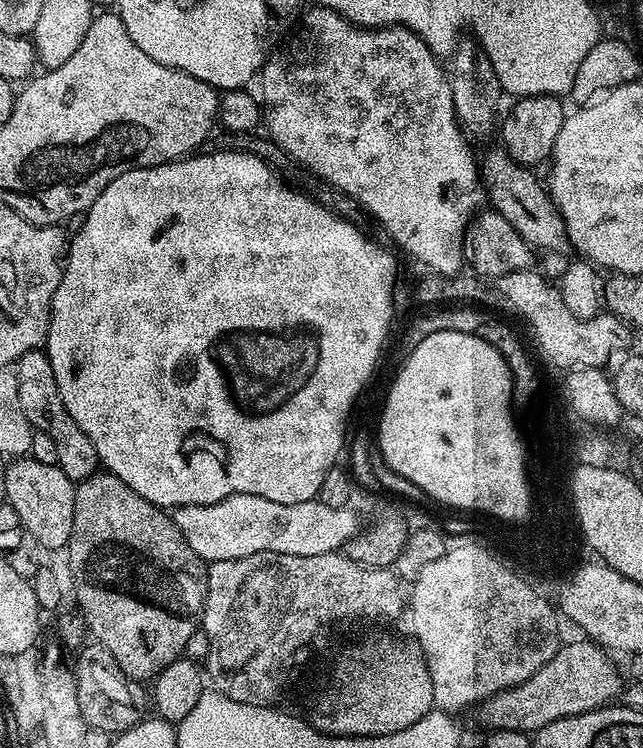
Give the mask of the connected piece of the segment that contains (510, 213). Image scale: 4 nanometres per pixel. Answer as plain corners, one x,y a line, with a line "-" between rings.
496,146
479,161
478,167
484,182
487,203
490,208
506,218
533,249
544,248
548,252
560,252
567,245
568,227
564,225
562,214
552,201
552,193
543,183
536,181
531,167
519,164
503,147

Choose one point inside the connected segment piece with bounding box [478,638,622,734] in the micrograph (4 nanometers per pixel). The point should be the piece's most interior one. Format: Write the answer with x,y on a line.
580,677

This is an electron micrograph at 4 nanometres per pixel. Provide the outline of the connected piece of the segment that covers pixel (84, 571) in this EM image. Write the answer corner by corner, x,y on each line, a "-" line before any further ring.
98,470
94,475
86,477
76,484
75,504
74,504
74,525
71,531
70,542
66,549
68,555
68,566
70,574
74,582
74,590
76,592
76,600
78,602
80,615
83,617
85,627
89,633
93,634
92,638
108,649
110,654
114,655
118,666
123,670
124,675
129,681
136,680
153,681
170,663
181,659
185,653
188,643
195,635
194,628
198,626
198,617
203,613
204,594
207,588
206,576
200,557
198,557
190,546
187,546
182,538
182,532
178,530
173,522
171,515
157,507
156,504
146,501
137,491
130,490
130,486
126,482
122,482
120,478
107,470

